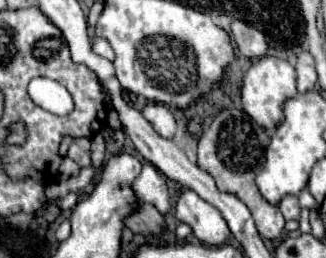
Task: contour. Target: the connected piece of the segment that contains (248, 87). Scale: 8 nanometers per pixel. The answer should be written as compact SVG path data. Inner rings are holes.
M262 57L248 71L242 81L242 107L244 111L264 129L272 131L282 121L282 103L288 97L294 97L296 91L296 73L294 67L278 57Z

